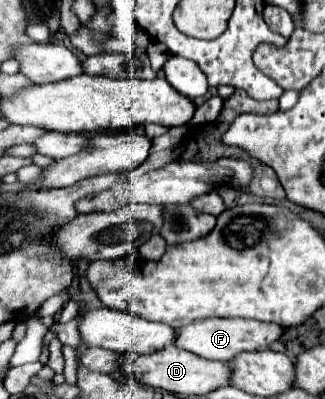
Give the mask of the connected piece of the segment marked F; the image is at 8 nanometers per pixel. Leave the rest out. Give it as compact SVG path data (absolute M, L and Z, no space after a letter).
M209 318L209 320L201 320L201 322L195 322L195 324L189 324L181 330L177 330L175 344L201 358L229 362L239 352L267 350L275 340L279 340L283 336L283 332L285 332L285 328L279 324L261 322L261 320L253 320L253 318Z

